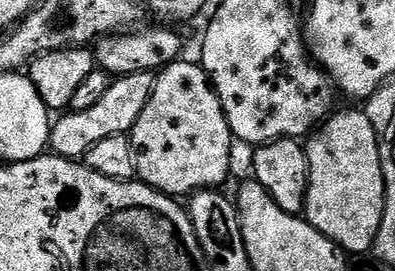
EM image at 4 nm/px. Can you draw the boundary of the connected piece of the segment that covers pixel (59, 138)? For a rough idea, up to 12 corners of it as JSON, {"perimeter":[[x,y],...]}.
{"perimeter":[[155,77],[111,79],[104,98],[53,121],[49,151],[81,161],[96,142],[125,136]]}

